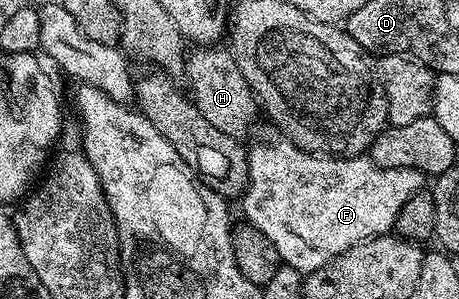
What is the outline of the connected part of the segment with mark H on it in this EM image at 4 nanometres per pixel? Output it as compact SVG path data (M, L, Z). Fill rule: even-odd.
M198 47L193 51L191 57L189 54L185 58L184 78L190 84L188 93L194 106L208 123L212 123L212 127L216 127L216 131L224 131L230 137L242 135L254 117L254 109L256 113L256 98L234 62L234 54L226 47Z

